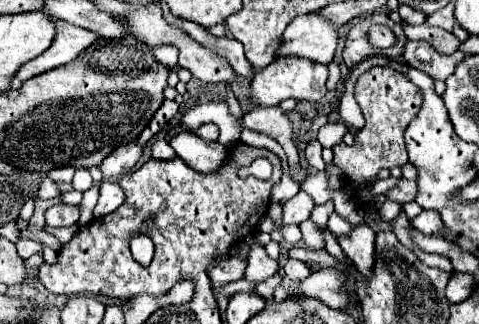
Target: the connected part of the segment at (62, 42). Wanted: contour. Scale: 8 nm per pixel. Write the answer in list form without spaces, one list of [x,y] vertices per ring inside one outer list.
[[[56,19],[56,27],[58,27],[58,31],[56,31],[52,45],[44,53],[34,57],[34,61],[28,61],[26,65],[22,65],[22,69],[18,69],[18,73],[16,73],[16,79],[26,81],[48,69],[66,65],[72,59],[76,59],[78,53],[82,53],[86,47],[90,47],[96,39],[100,39],[96,33],[70,25],[62,19]]]

